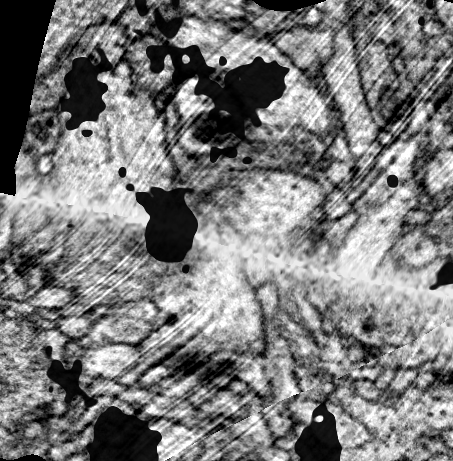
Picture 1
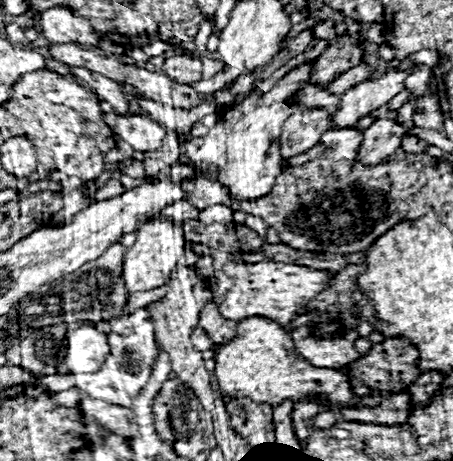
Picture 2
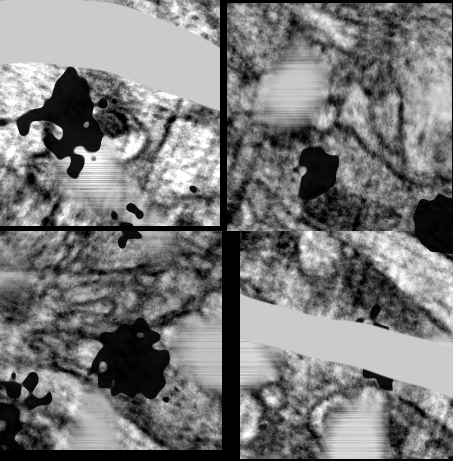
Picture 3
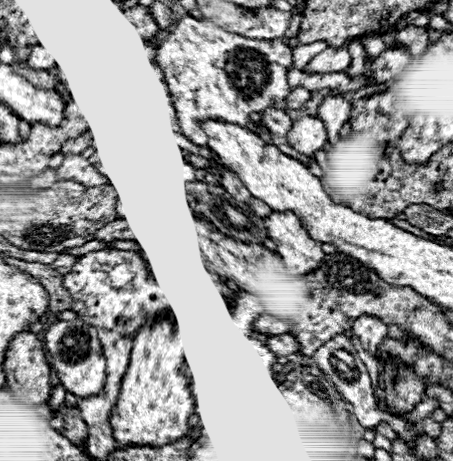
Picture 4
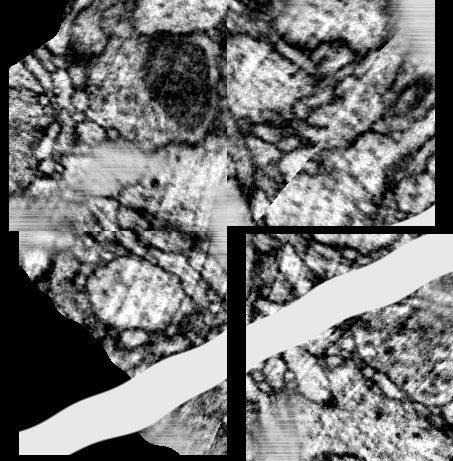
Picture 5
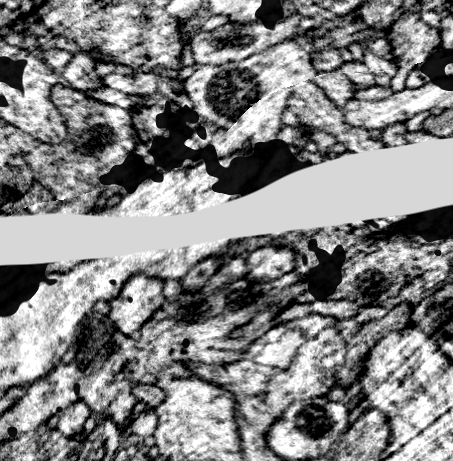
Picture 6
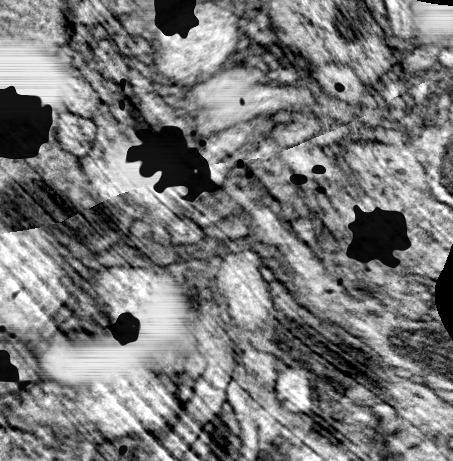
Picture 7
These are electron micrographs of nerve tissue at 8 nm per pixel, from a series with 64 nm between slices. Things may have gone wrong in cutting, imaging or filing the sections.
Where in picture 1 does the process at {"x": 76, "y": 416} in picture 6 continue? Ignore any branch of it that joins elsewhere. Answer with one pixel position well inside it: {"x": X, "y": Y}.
{"x": 446, "y": 169}

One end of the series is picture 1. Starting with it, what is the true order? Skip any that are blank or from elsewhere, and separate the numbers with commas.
1, 5, 7, 2, 3, 4, 6

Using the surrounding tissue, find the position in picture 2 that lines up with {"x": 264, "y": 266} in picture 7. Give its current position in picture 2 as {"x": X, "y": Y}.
{"x": 135, "y": 234}

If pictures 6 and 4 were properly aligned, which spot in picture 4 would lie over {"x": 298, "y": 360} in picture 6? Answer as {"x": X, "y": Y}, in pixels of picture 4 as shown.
{"x": 101, "y": 281}

